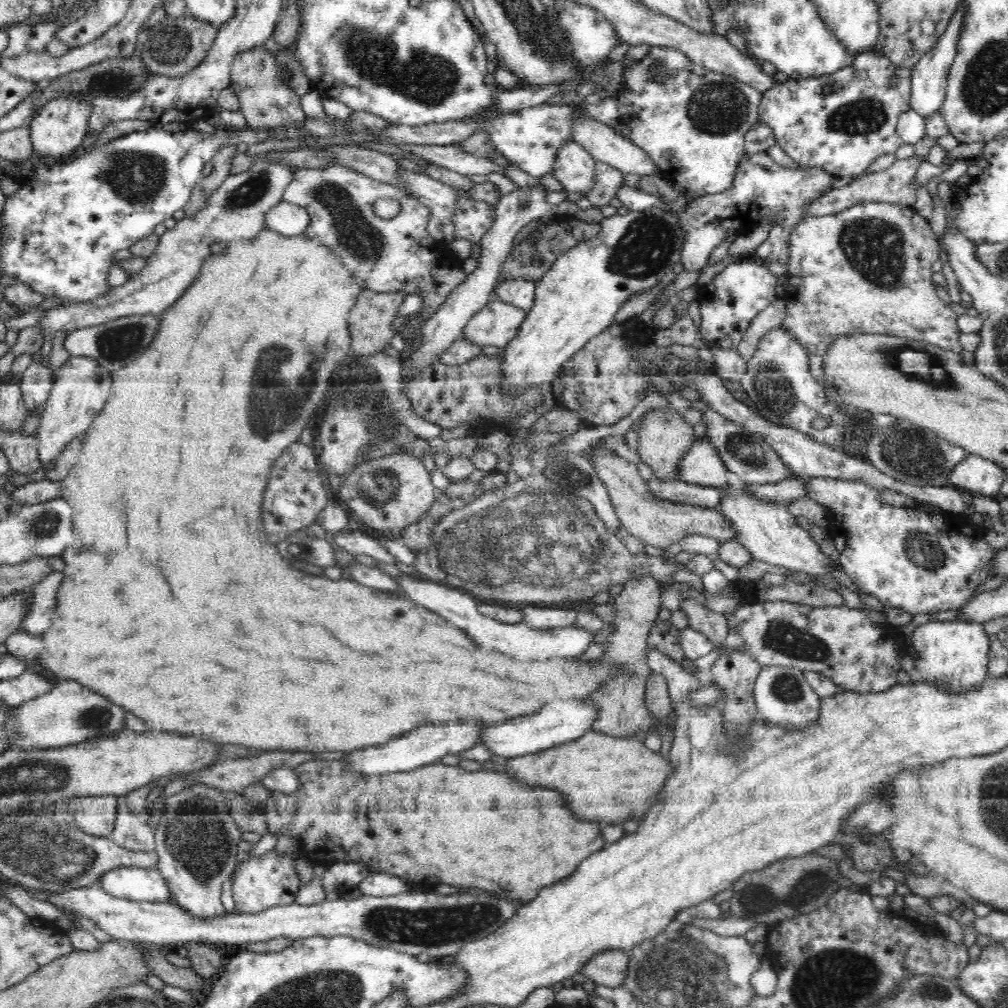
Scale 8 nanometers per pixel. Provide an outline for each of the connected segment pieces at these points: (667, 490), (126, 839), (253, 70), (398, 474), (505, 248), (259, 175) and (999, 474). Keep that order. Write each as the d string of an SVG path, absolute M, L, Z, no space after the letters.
M652 477L647 480L647 487L658 500L697 507L714 508L724 496L724 491L719 487L688 484L682 480L661 483Z
M126 797L117 798L116 822L109 834L111 841L134 852L154 851L154 828L151 828L146 818L134 814L128 807Z
M260 47L255 51L242 52L231 64L231 87L240 101L240 110L247 120L247 126L254 131L265 131L268 138L287 138L291 130L297 131L297 138L312 138L312 134L302 128L304 111L298 96L283 82L281 68L276 64L274 54Z
M395 453L358 464L342 478L335 498L348 508L358 526L377 539L399 535L407 527L419 523L437 499L431 473L422 462L411 455Z
M524 186L519 190L502 195L495 206L495 224L486 235L483 236L480 246L480 256L476 260L478 266L474 272L470 272L462 284L459 284L452 292L447 302L436 311L431 319L427 320L426 326L422 328L420 335L423 336L422 346L412 352L410 356L403 356L400 360L402 367L402 378L405 390L408 392L408 384L405 378L409 376L409 369L421 369L427 365L433 365L439 362L438 356L444 349L447 349L453 341L458 340L468 321L476 312L484 308L485 304L491 300L490 296L494 294L493 289L499 280L499 274L503 269L508 255L514 246L514 236L520 232L528 222L538 218L549 218L551 204L546 201L547 188L535 188L534 186Z
M264 154L257 155L258 160L240 174L230 174L222 182L222 185L212 193L205 201L204 208L198 209L191 217L186 217L177 221L172 230L167 230L159 236L156 250L145 261L145 267L133 275L130 275L128 282L119 287L112 287L107 293L103 293L90 301L83 303L74 303L66 306L56 306L48 309L44 318L38 320L41 333L54 336L55 332L74 332L75 330L86 328L110 322L115 318L122 318L130 315L153 314L159 315L167 308L170 308L176 300L180 300L184 292L192 286L199 275L202 274L202 268L206 266L208 258L212 256L212 242L222 242L222 244L231 244L234 242L254 242L265 227L266 213L279 202L283 201L283 192L289 186L290 175L293 167L290 164L282 164L281 162L271 162Z
M969 455L964 458L949 476L950 485L959 490L968 490L973 495L1000 495L1000 486L1006 479L1006 474L1000 466L979 455Z

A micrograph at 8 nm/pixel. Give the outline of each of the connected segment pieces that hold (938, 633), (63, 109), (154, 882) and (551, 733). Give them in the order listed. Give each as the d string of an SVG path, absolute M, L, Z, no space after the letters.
M959 618L942 622L930 620L914 629L911 653L914 667L926 686L936 686L937 690L958 695L978 690L987 682L990 639L983 626Z
M72 92L66 96L54 98L29 118L26 126L30 129L33 151L42 162L48 160L61 162L72 158L82 149L84 132L87 131L86 125L90 114L89 107L85 106L84 102L77 102L77 96L82 95L82 92Z
M156 867L115 868L96 886L111 896L142 902L172 902L172 892L167 881Z
M554 700L544 704L540 712L518 716L506 720L504 724L496 724L488 728L479 742L484 743L493 755L512 758L534 754L584 736L586 732L592 731L592 724L596 718L598 718L598 709L594 704L588 705L578 700Z

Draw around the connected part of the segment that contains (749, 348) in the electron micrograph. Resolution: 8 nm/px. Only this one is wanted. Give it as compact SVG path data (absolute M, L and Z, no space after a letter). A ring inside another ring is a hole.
M777 297L774 303L768 304L768 306L748 324L743 339L738 343L738 354L740 354L744 360L750 360L758 348L761 337L769 330L780 327L785 316L785 300L782 297Z

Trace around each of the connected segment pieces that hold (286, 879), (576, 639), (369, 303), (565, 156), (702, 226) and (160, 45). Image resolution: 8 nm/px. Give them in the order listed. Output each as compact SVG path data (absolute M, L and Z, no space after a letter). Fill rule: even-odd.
M274 850L262 856L248 856L241 866L236 866L232 874L235 911L238 914L255 915L262 913L267 908L295 904L298 890L302 886L298 873L296 873L298 860L304 860L299 853L294 859L287 854L283 856L274 854Z
M404 575L395 576L398 581L402 594L405 594L410 600L426 606L432 612L438 612L442 618L450 620L456 628L464 630L478 646L486 648L488 652L500 652L504 656L514 656L516 660L526 660L526 662L546 662L550 658L572 658L580 656L592 643L598 640L598 632L588 632L579 626L567 626L559 629L536 629L528 626L526 622L520 624L504 624L492 618L480 614L478 611L479 601L475 597L463 590L448 588L448 586L434 583L430 580Z
M369 289L362 291L354 301L347 318L349 334L352 337L350 352L357 355L371 355L393 344L395 330L392 330L392 321L397 317L396 312L405 297L402 294L385 294Z
M568 140L557 151L556 160L553 161L552 173L566 191L580 192L585 196L594 186L595 160L583 146L574 140Z
M748 155L740 161L735 180L726 192L704 195L694 202L688 202L680 212L669 211L682 221L686 229L683 246L682 266L686 271L698 271L707 265L708 258L720 242L742 230L758 226L764 220L771 220L773 226L764 240L751 255L759 262L779 262L788 264L789 251L786 241L791 230L803 219L803 212L812 201L827 193L836 176L817 170L816 167L790 169L778 165L770 155Z
M166 14L161 21L145 30L140 39L138 56L152 74L177 77L196 68L204 60L217 35L219 27L211 23L190 15L173 18Z

